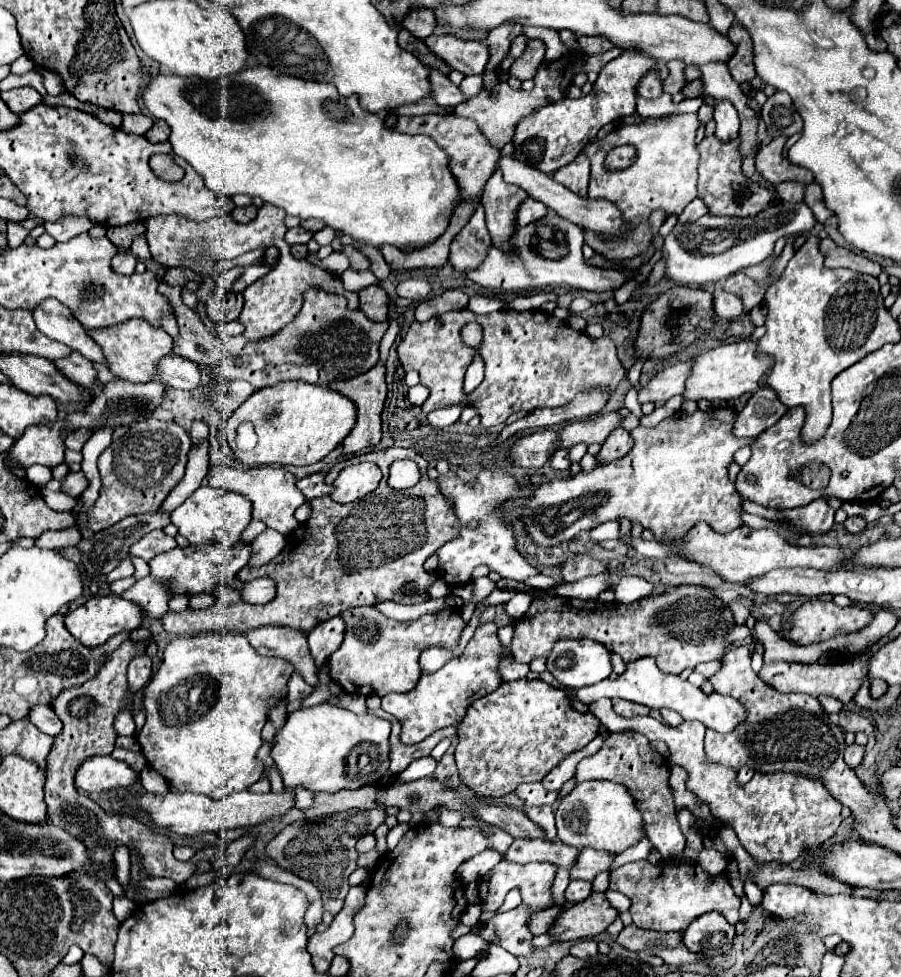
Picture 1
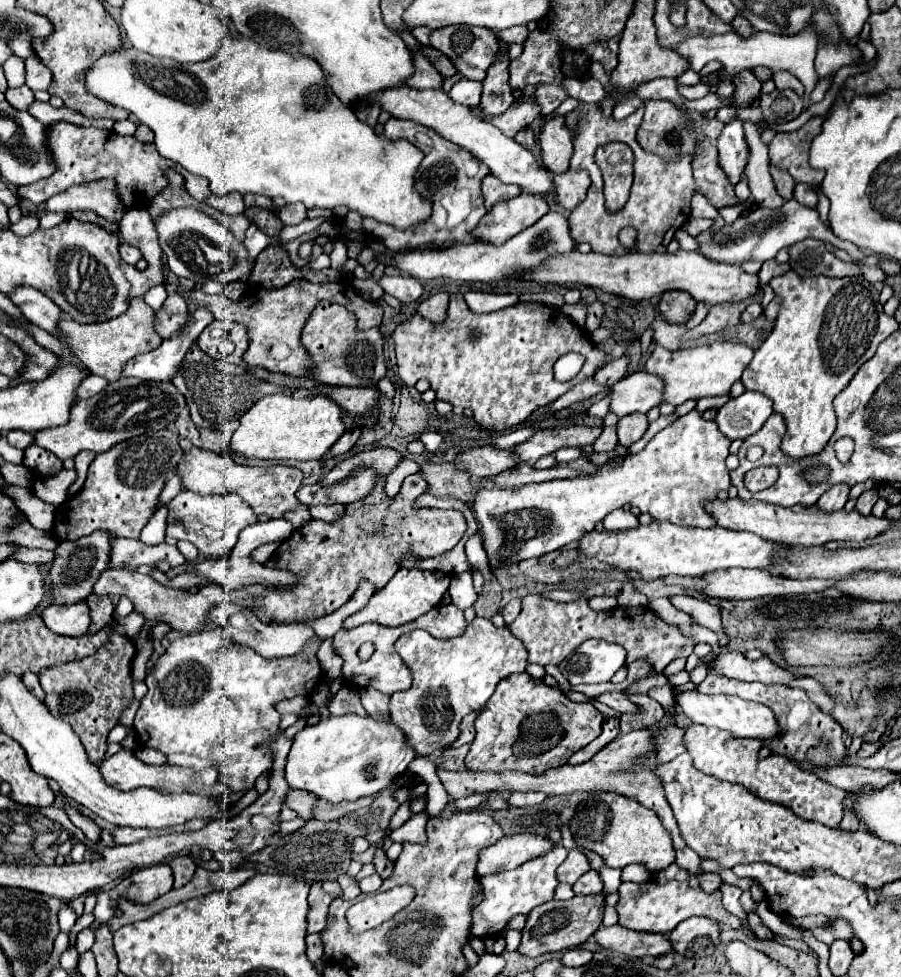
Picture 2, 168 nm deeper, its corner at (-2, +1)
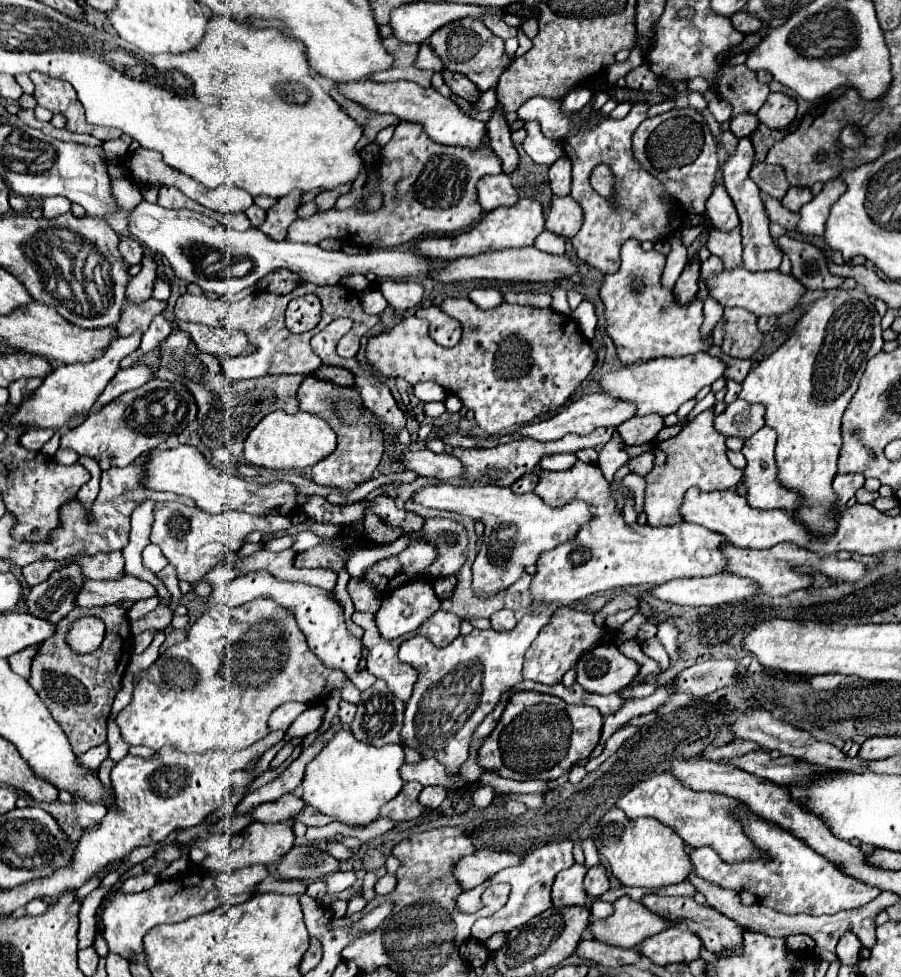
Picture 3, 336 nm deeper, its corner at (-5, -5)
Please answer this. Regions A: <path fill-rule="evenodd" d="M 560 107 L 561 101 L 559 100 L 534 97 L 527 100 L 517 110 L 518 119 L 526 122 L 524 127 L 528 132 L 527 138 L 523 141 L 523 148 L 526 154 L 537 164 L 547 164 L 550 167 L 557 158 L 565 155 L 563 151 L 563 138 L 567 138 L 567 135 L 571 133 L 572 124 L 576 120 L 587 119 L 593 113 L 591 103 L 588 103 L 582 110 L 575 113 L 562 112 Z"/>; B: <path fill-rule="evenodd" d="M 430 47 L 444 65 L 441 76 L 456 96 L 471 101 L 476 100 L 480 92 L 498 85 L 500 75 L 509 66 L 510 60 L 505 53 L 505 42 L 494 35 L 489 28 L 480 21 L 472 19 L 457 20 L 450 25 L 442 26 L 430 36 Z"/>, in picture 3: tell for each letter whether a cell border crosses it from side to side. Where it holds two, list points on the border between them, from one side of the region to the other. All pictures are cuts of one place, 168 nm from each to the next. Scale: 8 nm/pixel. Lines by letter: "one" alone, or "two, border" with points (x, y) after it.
A: two, border (525, 121), (534, 119), (539, 124), (540, 131), (545, 137), (562, 141)
B: two, border (444, 69), (447, 68), (462, 73), (474, 84), (479, 92)

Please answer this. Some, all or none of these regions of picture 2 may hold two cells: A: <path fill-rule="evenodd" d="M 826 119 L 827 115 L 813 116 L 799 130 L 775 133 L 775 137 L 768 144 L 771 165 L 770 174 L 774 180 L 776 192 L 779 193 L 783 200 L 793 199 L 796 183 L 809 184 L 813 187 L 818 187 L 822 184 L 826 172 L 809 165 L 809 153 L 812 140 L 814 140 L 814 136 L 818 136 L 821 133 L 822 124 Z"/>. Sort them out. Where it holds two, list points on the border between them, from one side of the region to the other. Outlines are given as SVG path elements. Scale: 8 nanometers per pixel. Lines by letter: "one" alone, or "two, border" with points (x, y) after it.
A: two, border (771, 166), (782, 167), (795, 183)

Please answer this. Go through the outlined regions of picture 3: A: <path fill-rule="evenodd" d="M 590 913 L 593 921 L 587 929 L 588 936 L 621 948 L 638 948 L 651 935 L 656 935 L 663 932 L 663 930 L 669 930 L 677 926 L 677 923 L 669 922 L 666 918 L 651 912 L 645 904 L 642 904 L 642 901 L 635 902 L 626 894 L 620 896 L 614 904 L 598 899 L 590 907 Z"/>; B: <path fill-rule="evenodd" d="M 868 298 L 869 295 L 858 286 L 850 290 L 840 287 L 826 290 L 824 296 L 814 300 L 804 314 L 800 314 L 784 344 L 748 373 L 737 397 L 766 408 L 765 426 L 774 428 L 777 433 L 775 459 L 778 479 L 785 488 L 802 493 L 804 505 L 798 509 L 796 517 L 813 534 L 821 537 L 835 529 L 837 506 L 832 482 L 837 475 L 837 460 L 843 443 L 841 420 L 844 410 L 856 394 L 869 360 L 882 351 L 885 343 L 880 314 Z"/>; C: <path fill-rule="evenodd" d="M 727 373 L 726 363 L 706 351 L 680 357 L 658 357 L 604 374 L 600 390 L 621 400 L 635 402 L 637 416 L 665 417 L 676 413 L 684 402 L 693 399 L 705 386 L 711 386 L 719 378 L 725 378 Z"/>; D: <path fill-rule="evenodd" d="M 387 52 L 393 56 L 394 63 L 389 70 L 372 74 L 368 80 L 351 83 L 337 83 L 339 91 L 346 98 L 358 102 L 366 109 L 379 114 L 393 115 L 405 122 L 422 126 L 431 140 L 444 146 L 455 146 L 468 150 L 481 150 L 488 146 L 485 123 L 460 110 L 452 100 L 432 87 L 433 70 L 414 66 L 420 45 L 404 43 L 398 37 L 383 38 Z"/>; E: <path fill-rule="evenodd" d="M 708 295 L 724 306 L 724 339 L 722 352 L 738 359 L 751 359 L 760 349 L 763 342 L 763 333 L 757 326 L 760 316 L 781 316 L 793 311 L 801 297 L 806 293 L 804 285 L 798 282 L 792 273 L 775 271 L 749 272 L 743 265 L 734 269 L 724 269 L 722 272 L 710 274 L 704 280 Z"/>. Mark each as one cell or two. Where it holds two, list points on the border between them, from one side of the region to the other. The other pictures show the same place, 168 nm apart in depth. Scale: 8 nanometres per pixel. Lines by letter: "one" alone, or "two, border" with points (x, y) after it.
A: two, border (613, 904), (612, 911), (608, 917), (593, 920)
B: one
C: one
D: two, border (368, 79), (378, 82), (408, 80), (418, 83), (423, 87), (431, 87)
E: two, border (724, 307), (737, 306), (744, 308), (757, 317)

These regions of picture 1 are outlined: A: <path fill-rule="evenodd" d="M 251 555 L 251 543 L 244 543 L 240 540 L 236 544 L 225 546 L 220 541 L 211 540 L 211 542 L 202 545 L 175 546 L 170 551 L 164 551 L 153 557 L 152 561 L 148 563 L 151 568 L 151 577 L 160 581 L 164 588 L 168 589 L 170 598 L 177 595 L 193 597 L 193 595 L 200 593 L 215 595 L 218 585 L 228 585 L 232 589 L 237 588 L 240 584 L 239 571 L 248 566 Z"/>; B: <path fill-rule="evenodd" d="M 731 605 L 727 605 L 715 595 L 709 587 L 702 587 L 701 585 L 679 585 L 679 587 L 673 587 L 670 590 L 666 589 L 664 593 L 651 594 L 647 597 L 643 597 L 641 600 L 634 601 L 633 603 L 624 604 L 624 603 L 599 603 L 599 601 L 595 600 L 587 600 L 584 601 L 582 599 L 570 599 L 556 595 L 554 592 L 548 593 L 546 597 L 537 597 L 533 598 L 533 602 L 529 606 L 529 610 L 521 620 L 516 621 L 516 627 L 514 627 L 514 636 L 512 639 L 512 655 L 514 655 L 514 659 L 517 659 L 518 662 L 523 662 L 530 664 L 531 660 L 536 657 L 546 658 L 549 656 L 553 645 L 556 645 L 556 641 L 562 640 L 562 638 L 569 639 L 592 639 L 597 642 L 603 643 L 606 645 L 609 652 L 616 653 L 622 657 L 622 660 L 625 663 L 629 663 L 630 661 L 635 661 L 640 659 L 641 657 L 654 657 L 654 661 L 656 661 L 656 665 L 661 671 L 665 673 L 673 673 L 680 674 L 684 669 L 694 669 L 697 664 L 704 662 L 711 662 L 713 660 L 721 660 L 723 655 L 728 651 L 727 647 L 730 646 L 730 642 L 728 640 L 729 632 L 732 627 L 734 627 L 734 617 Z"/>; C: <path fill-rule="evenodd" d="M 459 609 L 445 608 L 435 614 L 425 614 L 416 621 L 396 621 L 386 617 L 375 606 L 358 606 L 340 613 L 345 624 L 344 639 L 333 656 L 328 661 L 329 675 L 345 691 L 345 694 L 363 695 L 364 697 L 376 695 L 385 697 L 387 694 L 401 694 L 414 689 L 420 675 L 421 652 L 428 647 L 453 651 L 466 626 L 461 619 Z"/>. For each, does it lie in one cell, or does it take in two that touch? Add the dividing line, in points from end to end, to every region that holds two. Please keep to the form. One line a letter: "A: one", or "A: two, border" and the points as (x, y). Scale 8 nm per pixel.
A: one
B: one
C: one

